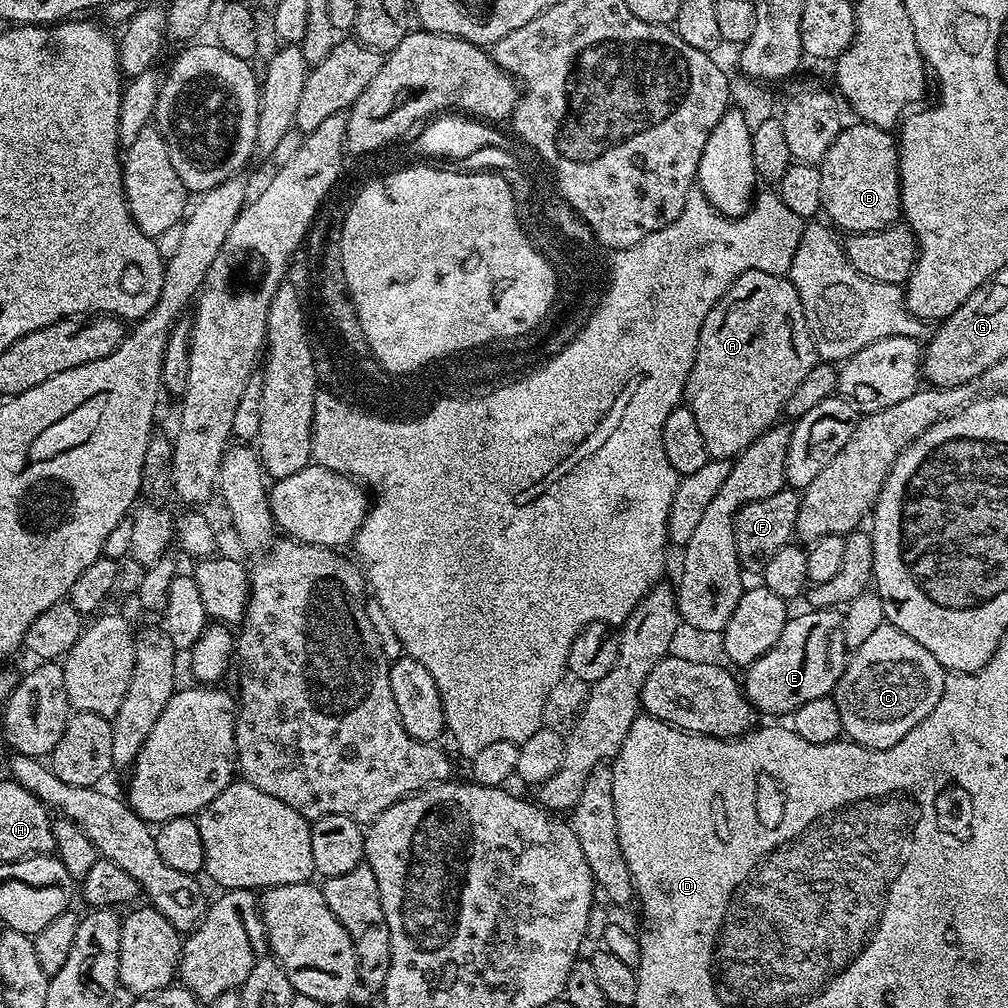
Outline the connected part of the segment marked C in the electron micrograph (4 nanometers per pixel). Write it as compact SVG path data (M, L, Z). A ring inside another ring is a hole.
M885 622L849 655L842 678L838 678L836 683L834 699L842 718L843 735L863 748L894 746L906 738L906 734L910 734L910 730L914 730L914 726L918 726L918 722L922 722L922 718L926 718L934 706L938 706L945 679L946 669L940 665L938 658L934 658L934 654L930 654L930 650L926 650L926 646L918 646L910 634Z

